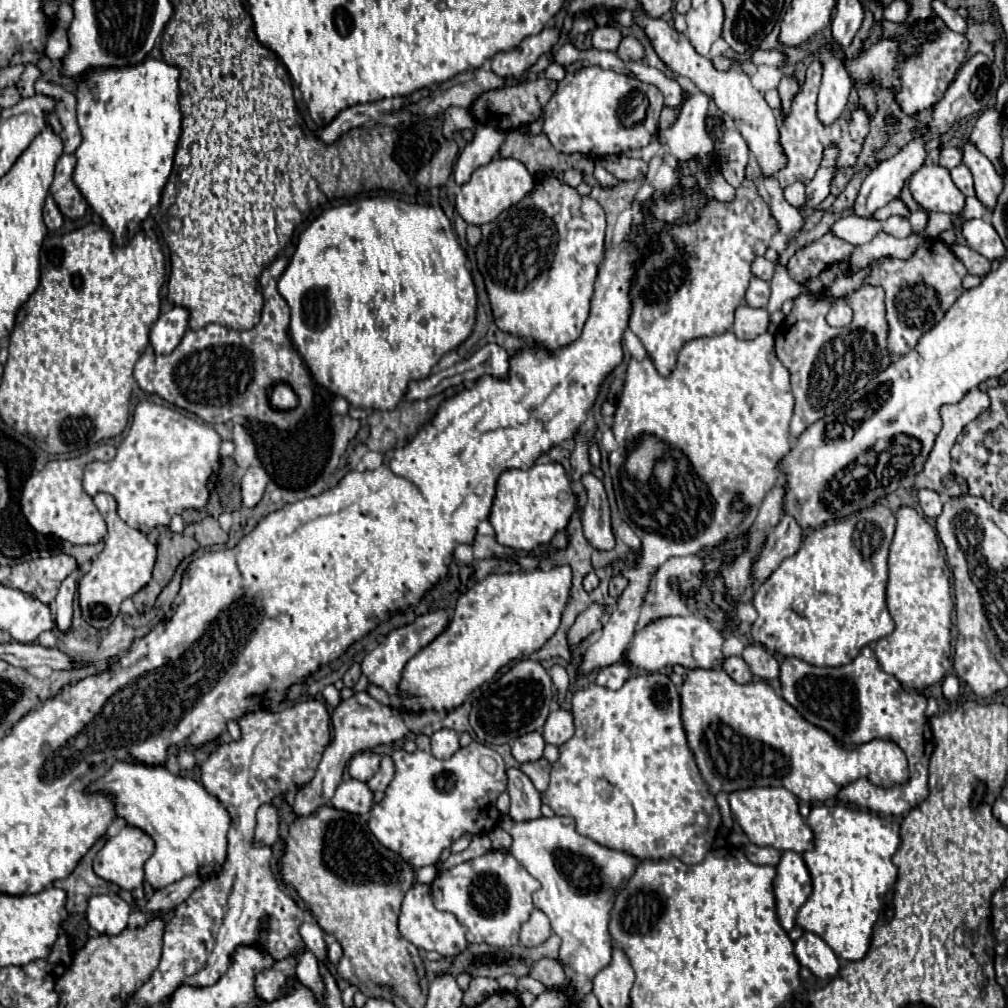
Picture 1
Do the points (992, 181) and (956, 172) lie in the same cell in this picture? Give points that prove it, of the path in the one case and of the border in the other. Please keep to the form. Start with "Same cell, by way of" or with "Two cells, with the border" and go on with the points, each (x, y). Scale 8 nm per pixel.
Two cells, with the border (962, 162), (969, 168), (969, 171), (971, 171), (971, 175), (973, 175), (975, 196)

